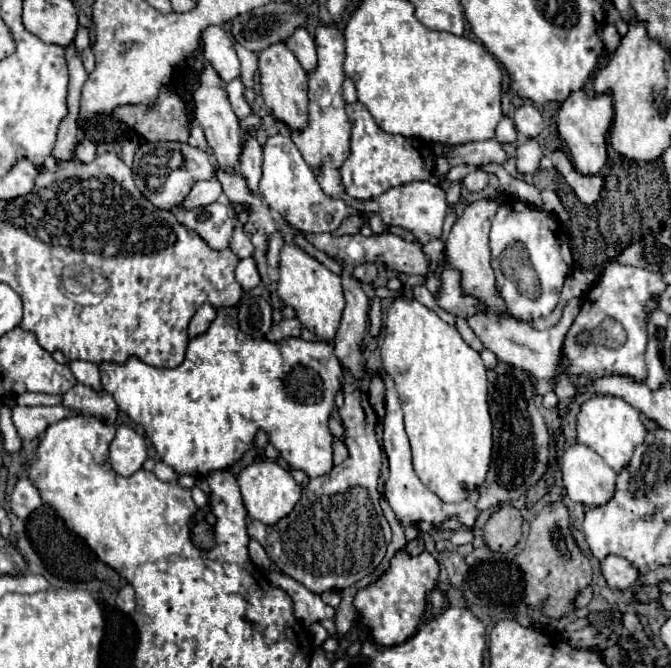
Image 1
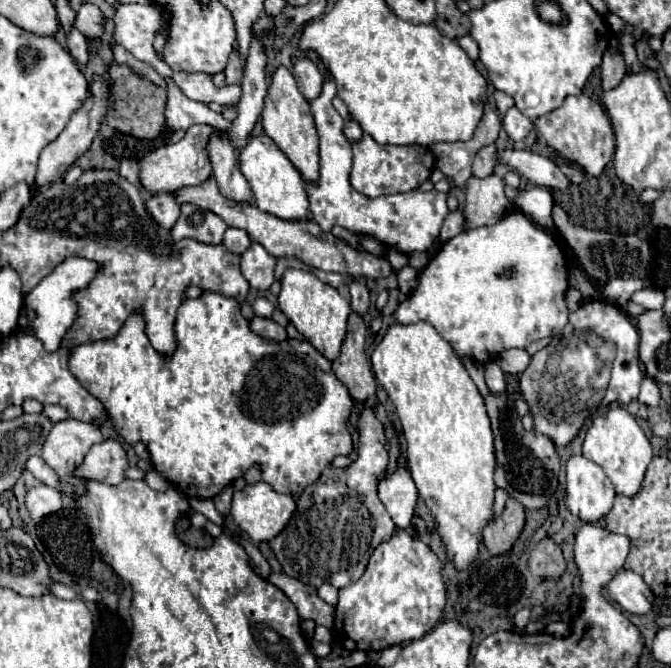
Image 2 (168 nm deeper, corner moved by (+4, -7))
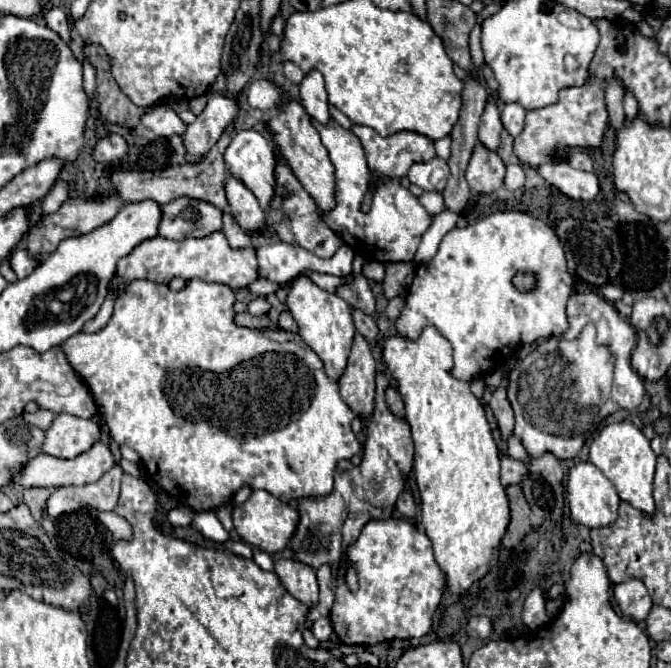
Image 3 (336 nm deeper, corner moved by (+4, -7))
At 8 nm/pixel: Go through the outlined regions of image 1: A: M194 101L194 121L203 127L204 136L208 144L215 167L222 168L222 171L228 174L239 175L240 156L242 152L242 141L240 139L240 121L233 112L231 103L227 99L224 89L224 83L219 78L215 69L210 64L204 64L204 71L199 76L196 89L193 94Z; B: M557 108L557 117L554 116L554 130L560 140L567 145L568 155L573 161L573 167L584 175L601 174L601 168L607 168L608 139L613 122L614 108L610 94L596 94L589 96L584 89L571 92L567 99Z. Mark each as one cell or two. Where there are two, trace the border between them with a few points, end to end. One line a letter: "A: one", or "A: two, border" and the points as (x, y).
A: one
B: one

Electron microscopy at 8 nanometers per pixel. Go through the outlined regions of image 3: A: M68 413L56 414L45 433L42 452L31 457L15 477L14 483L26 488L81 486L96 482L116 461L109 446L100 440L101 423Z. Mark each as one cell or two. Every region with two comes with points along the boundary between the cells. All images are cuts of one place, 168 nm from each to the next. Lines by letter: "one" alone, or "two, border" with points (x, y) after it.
A: two, border (98, 441), (72, 458), (62, 458), (44, 451), (42, 452)

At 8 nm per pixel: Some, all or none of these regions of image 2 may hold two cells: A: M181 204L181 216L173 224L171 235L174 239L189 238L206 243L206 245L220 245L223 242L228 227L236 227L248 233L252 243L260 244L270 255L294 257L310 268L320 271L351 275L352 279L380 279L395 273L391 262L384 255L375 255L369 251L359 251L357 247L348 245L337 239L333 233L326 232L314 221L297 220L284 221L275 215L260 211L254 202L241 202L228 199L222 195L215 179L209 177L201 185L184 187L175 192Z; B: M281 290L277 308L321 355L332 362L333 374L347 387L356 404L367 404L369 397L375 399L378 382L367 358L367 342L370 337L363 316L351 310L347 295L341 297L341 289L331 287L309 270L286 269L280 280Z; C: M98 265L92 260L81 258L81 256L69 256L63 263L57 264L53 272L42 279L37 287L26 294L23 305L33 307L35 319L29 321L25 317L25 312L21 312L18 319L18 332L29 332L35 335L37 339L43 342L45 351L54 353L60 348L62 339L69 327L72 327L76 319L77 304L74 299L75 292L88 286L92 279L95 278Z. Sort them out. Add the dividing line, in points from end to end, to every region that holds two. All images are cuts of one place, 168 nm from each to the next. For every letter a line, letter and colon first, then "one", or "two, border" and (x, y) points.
A: two, border (181, 204), (183, 202), (191, 202), (206, 210), (210, 210), (217, 214), (228, 226)
B: two, border (351, 310), (346, 320), (345, 334), (338, 355), (331, 361)
C: one

